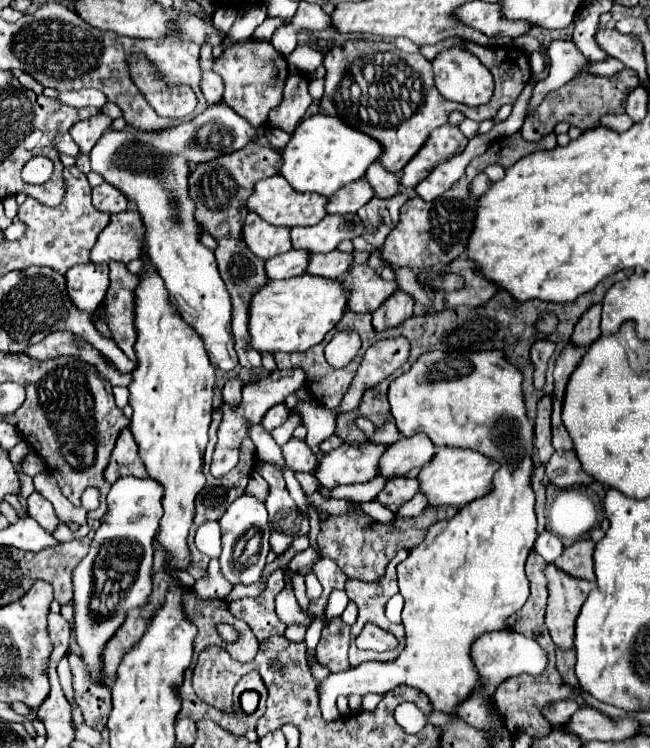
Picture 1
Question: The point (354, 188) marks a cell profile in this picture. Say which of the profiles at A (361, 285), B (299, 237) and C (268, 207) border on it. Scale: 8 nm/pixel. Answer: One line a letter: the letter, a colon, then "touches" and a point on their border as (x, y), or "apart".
A: apart
B: touches (342, 214)
C: touches (324, 206)

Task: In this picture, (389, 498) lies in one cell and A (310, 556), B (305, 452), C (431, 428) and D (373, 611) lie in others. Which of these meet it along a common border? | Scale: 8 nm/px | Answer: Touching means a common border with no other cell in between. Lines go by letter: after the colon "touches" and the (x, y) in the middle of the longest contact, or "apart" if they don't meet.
A: apart
B: apart
C: apart
D: apart

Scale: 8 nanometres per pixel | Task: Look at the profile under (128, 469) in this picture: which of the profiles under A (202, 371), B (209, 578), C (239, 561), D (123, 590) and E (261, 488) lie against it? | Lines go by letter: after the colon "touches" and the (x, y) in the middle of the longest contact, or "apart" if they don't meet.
A: touches (138, 450)
B: apart
C: apart
D: touches (129, 475)
E: apart

